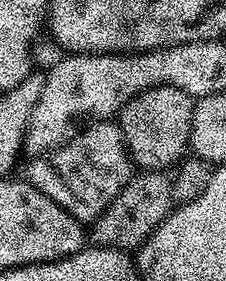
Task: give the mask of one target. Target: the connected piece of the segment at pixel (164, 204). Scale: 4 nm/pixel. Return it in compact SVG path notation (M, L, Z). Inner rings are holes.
M141 170L133 174L128 184L106 205L106 209L90 227L90 239L97 247L115 247L125 253L139 249L158 229L160 222L173 210L171 178L163 170ZM132 247L132 248L131 248Z

